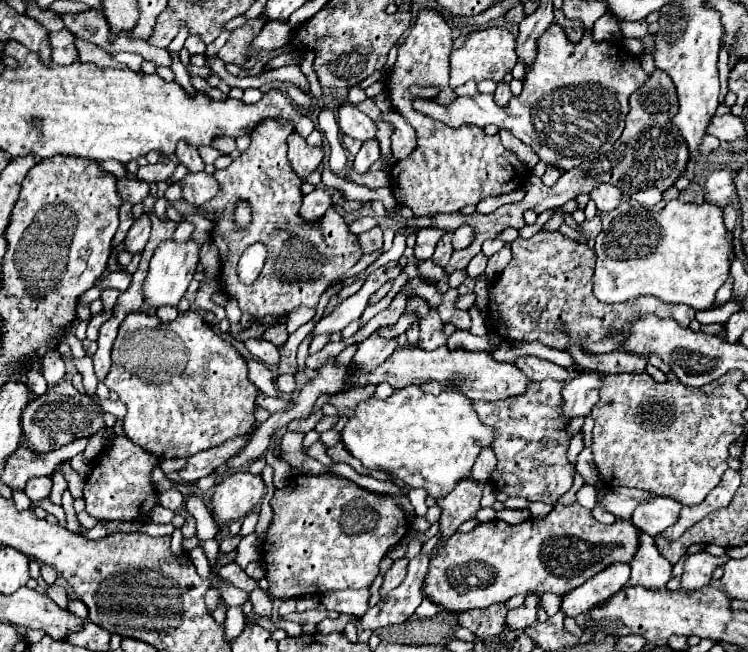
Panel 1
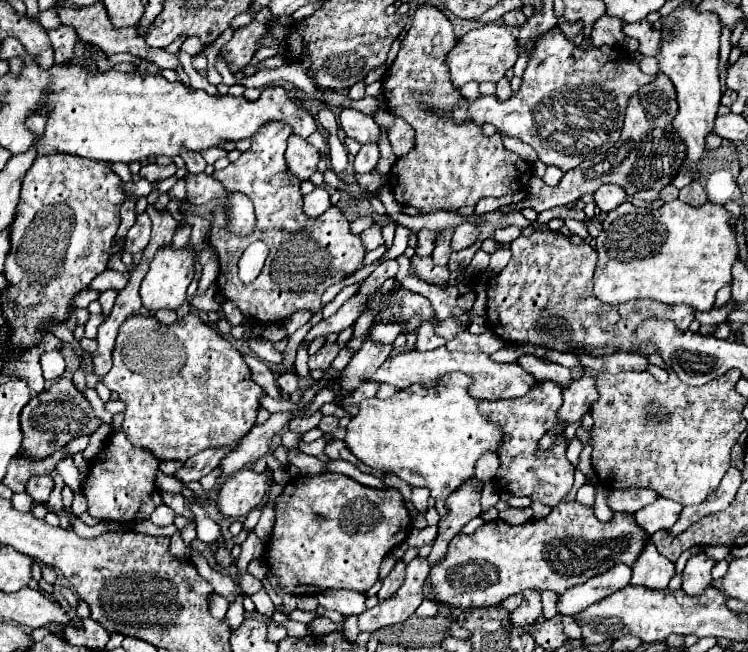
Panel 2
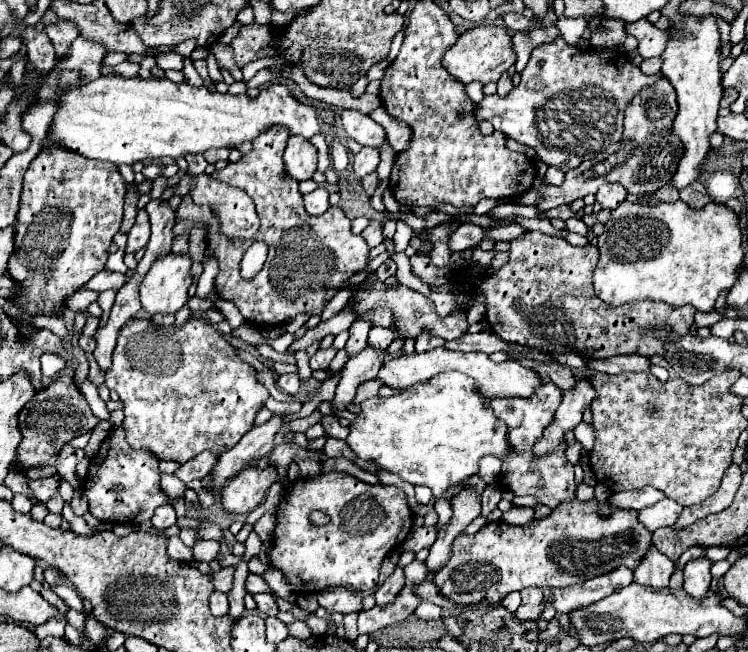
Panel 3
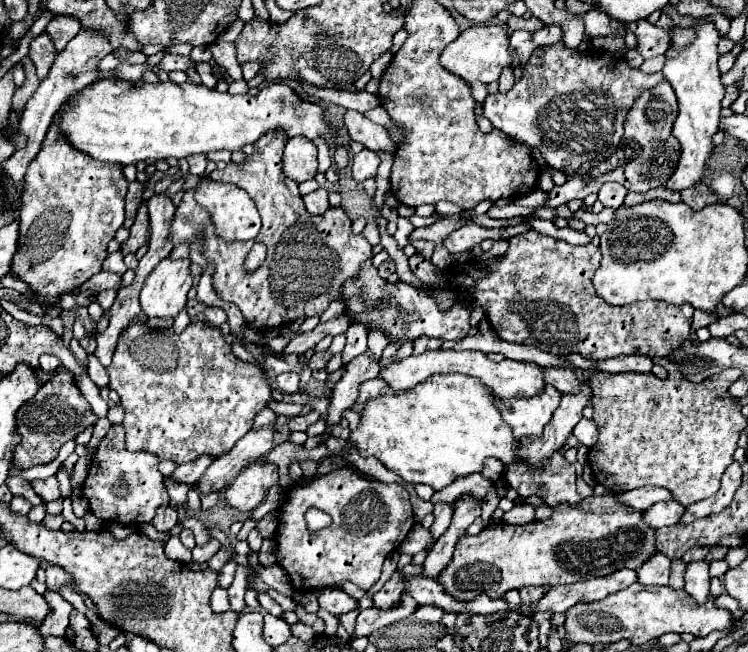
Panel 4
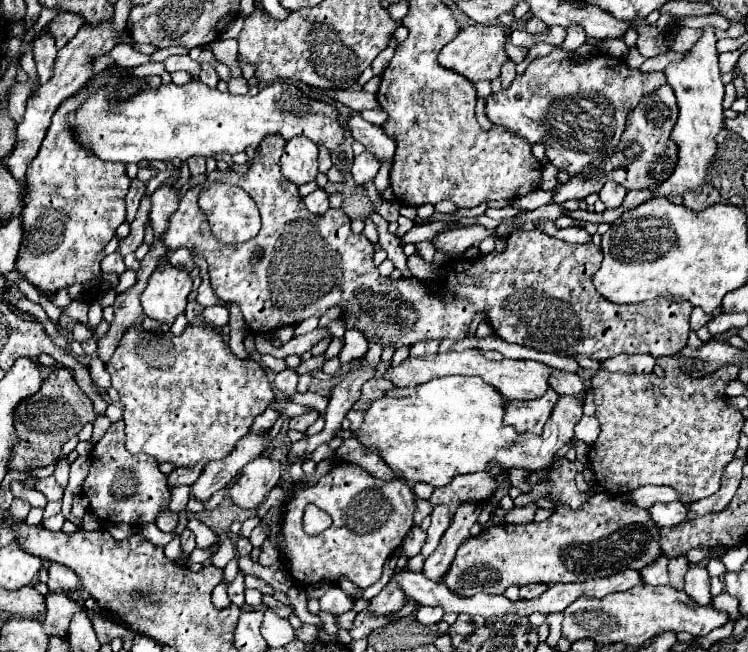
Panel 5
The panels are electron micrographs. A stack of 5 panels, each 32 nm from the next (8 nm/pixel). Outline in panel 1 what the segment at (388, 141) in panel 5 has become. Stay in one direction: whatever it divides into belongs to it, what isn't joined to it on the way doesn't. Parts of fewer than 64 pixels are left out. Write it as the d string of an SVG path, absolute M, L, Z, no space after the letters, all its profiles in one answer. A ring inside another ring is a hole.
M342 100L338 104L336 120L338 120L340 130L344 134L348 134L350 138L358 138L360 142L376 138L376 126L374 126L374 122L366 114L362 114L356 104L350 104L348 100Z

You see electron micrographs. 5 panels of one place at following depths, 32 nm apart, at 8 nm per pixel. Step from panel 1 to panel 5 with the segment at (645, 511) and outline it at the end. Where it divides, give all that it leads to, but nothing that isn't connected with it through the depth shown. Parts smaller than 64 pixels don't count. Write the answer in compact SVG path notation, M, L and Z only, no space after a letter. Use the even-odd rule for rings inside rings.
M666 502L666 504L654 504L648 512L650 512L650 520L662 528L684 522L688 508L682 502Z

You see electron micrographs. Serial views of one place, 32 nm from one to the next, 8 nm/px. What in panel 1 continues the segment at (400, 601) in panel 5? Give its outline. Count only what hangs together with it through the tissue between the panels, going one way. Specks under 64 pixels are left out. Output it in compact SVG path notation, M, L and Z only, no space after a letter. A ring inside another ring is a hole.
M404 556L404 558L398 558L398 560L394 560L392 562L392 566L388 568L388 572L384 574L384 584L382 584L382 598L384 596L388 596L388 592L390 590L394 590L394 588L398 588L400 584L402 584L402 580L404 580L404 576L406 576L406 568L408 568L408 558Z

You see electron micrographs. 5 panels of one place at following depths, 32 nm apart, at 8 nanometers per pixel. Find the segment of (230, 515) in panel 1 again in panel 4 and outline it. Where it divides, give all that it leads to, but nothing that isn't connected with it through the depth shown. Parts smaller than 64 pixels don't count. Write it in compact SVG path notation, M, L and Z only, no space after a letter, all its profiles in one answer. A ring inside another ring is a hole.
M252 462L226 486L224 490L226 506L236 508L240 512L250 512L264 500L266 492L276 482L278 482L276 464Z

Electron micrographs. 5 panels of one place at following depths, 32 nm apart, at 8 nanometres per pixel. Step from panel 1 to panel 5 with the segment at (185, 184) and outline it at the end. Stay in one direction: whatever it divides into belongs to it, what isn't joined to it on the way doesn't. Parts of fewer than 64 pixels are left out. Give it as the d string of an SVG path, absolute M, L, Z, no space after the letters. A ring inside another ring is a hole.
M210 184L210 186L202 188L202 192L198 196L198 204L204 210L210 226L212 226L212 234L224 244L248 242L260 230L258 208L256 208L254 200L238 186L232 186L232 184Z

